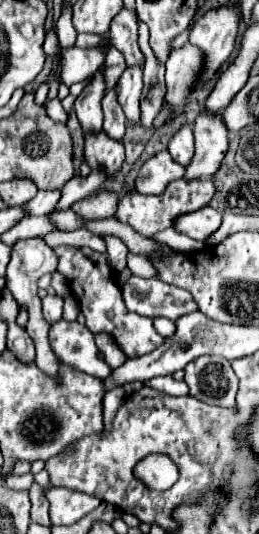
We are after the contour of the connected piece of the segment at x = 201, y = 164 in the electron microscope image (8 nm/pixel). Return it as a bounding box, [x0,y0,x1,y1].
[183,112,227,180]

